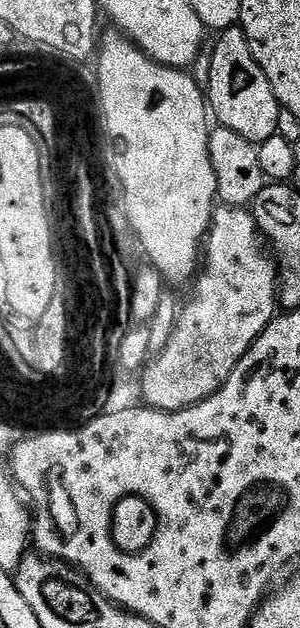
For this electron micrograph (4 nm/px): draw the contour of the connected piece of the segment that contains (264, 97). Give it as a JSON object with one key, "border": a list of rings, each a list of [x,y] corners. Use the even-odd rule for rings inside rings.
{"border":[[[226,28],[218,33],[216,40],[219,41],[210,49],[212,65],[209,82],[205,85],[210,115],[214,119],[216,116],[222,127],[237,130],[241,138],[261,145],[277,133],[277,118],[281,111],[279,99],[273,94],[273,86],[269,86],[269,78],[265,78],[265,70],[257,66],[257,58],[253,58],[253,50],[249,50],[242,28]]]}

